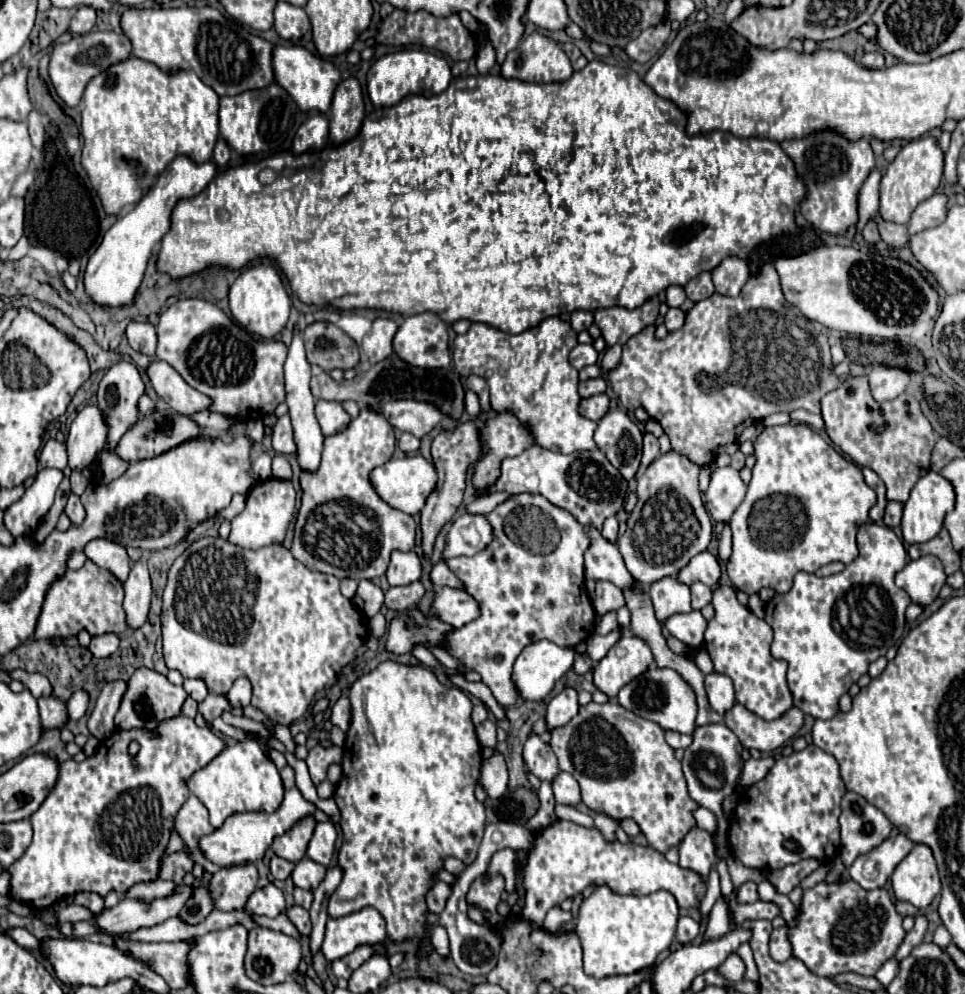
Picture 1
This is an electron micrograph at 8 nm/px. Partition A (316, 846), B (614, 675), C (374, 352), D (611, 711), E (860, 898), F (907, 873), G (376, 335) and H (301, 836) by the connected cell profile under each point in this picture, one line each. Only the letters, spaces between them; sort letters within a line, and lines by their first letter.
A
B
C G
D
E
F
H

